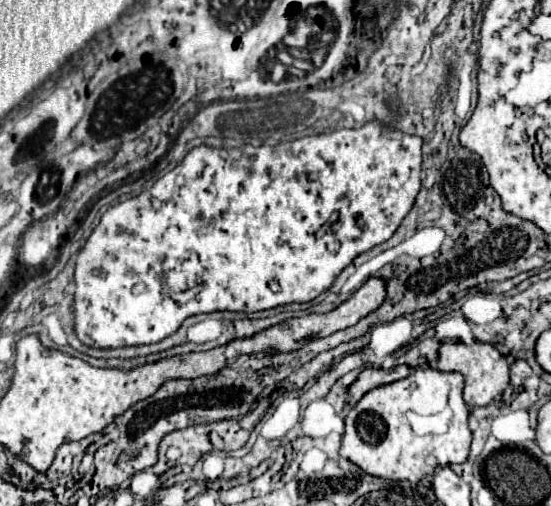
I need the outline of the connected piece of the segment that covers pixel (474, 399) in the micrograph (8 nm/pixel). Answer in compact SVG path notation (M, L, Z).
M463 342L441 344L439 358L437 358L437 368L439 370L447 370L447 372L461 372L465 376L463 400L471 408L475 408L475 406L487 406L509 384L509 364L499 354L499 350L493 344L489 344L489 342L473 342L471 346L463 344Z

